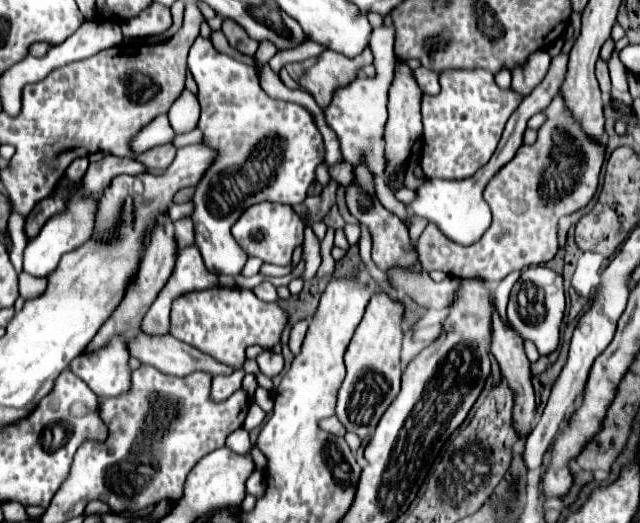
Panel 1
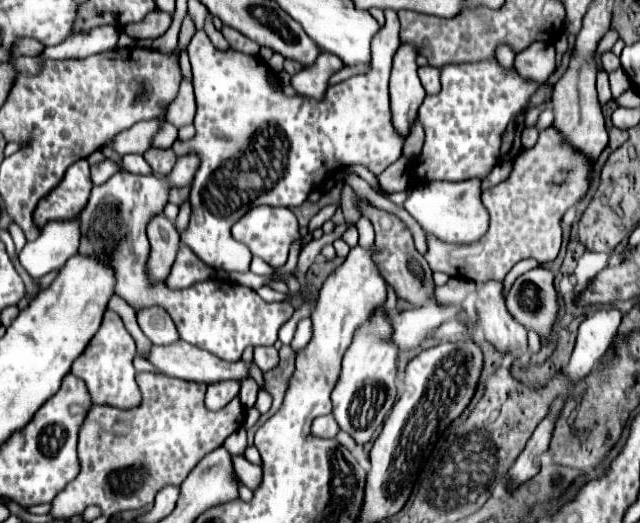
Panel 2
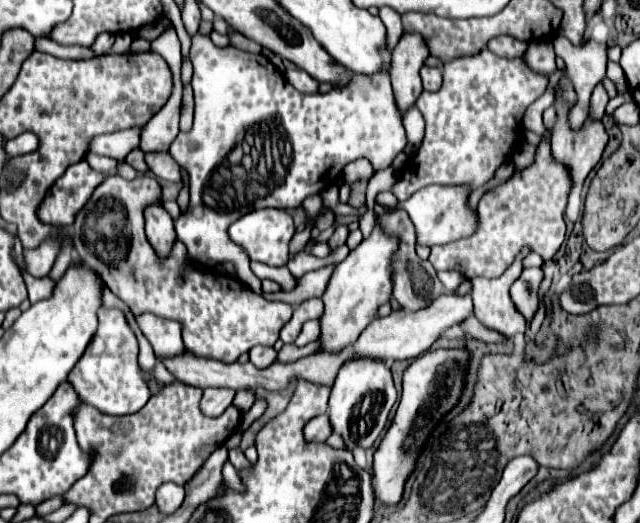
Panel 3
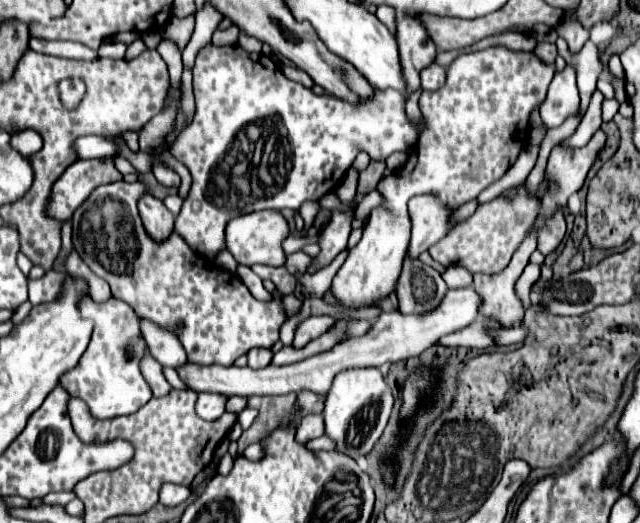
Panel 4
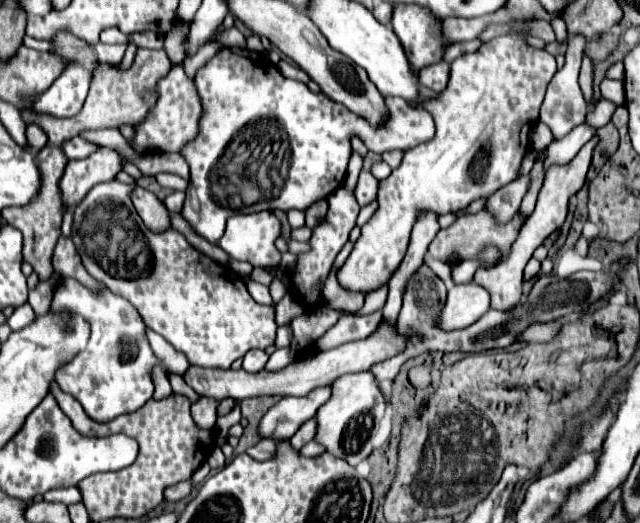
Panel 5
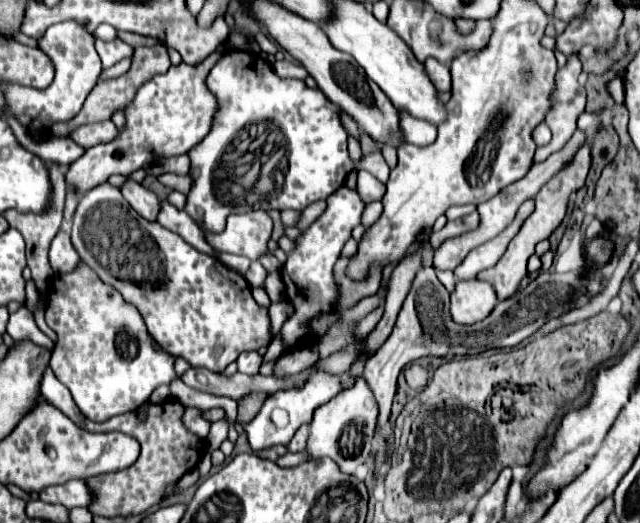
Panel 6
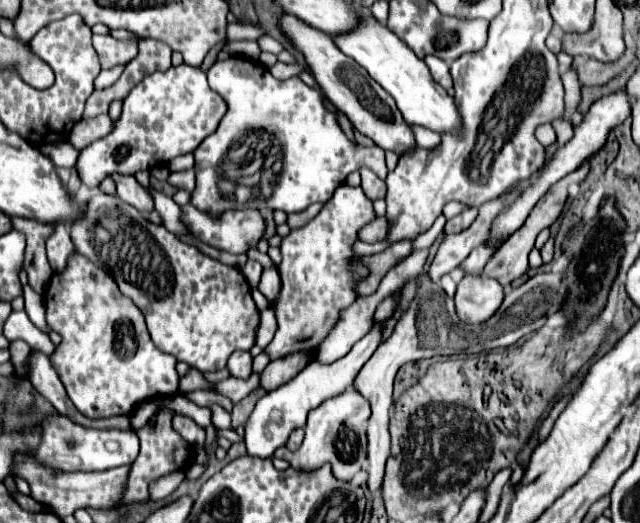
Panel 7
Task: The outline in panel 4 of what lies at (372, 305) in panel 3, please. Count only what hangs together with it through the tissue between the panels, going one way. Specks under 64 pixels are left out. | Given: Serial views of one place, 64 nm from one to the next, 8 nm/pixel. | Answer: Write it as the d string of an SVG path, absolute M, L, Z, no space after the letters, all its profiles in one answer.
M490 46L480 52L458 56L448 68L444 88L436 92L422 92L420 110L422 116L428 120L428 132L420 136L404 168L378 182L376 190L384 196L384 202L370 212L370 220L364 226L362 240L350 250L346 262L332 280L332 294L340 300L340 306L366 308L378 298L388 298L388 294L394 290L408 248L410 198L420 194L432 194L442 198L448 208L456 210L462 204L474 200L482 190L500 180L512 168L512 164L516 162L516 158L520 156L522 148L528 142L530 114L542 104L554 72L556 72L554 64L544 64L534 52L514 52L504 46Z

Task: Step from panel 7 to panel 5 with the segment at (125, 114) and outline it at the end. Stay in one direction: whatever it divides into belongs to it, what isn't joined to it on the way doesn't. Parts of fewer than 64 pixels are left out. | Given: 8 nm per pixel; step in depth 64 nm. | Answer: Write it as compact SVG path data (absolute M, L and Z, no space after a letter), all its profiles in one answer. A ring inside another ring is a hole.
M182 64L172 66L168 76L158 80L154 94L156 94L154 106L148 110L148 114L138 124L134 124L134 138L128 140L128 144L138 154L146 154L146 152L154 152L154 150L158 150L158 152L180 152L188 142L192 142L198 136L200 120L204 114L202 98L198 94L194 78L190 78L184 72ZM100 146L88 158L70 160L60 180L60 188L64 190L64 204L74 206L96 184L114 180L114 176L124 168L126 162L128 160L120 152L104 146Z

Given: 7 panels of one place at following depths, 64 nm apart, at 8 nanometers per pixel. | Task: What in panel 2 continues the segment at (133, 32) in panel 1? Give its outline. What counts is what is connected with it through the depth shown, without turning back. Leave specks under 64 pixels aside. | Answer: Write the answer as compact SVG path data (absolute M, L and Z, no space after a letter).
M156 10L156 12L152 12L152 16L146 16L146 20L142 20L140 24L132 24L132 28L126 28L124 32L128 32L128 36L132 36L134 40L142 40L142 38L154 40L168 30L170 22L172 22L170 14Z

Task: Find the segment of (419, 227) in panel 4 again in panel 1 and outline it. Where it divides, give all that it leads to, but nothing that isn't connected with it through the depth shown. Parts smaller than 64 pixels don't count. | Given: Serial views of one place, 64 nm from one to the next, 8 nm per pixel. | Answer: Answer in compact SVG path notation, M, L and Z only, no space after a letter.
M562 52L562 54L558 54L558 56L552 58L548 76L522 100L520 108L516 108L516 112L510 116L510 120L508 120L508 124L504 128L504 134L500 138L500 144L498 144L492 160L484 168L480 168L480 172L476 172L476 176L464 178L464 180L426 180L422 186L418 186L416 198L408 206L410 214L428 220L428 224L438 226L438 230L446 238L450 238L452 242L456 242L456 244L470 246L470 244L478 242L482 238L482 234L490 228L490 208L484 202L482 192L484 192L486 184L490 182L490 178L504 164L508 164L514 158L516 150L522 146L522 134L526 130L526 122L530 120L530 116L534 116L536 112L542 112L554 100L554 96L556 96L556 92L558 92L558 88L560 88L560 84L564 80L566 64L568 64L568 54L566 52Z

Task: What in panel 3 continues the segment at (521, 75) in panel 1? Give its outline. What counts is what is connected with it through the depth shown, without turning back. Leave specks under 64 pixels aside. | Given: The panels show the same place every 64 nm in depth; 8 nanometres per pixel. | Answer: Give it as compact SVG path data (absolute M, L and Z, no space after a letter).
M543 39L530 40L528 50L524 54L524 60L532 64L538 72L548 72L552 74L556 71L556 54L551 41Z

